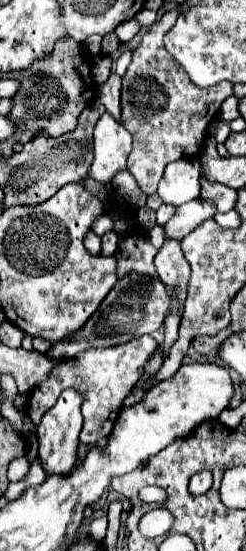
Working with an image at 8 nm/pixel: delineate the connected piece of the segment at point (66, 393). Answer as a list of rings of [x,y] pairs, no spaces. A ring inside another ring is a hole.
[[[73,388],[63,390],[57,404],[47,410],[39,422],[39,456],[43,460],[43,468],[47,474],[63,474],[71,472],[73,464],[77,464],[77,444],[79,444],[79,432],[83,426],[83,414],[81,414],[81,394]]]

